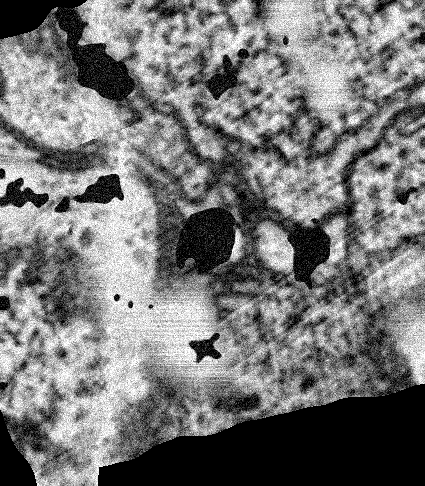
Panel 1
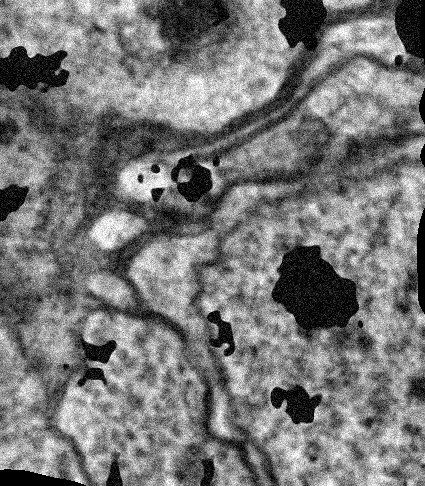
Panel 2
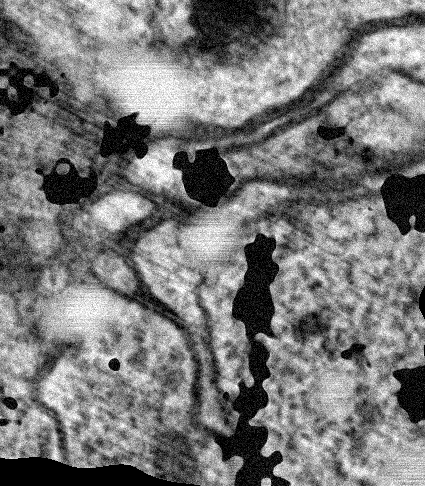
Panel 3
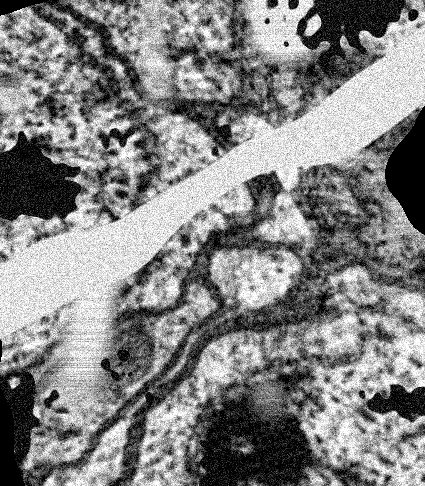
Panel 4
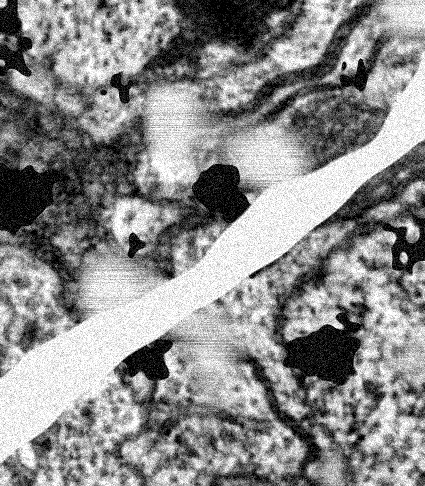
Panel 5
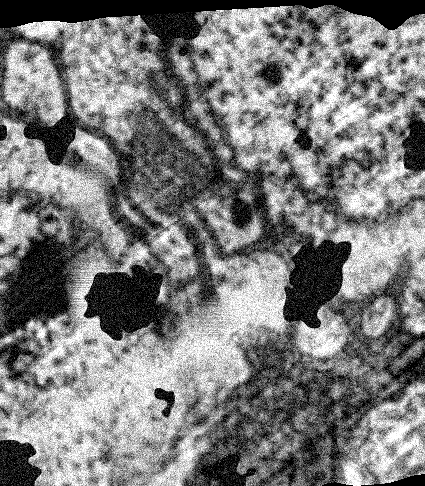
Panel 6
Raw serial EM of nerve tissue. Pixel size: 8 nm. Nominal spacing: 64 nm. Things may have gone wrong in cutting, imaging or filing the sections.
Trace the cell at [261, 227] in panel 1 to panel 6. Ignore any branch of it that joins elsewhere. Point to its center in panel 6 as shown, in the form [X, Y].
[322, 332]

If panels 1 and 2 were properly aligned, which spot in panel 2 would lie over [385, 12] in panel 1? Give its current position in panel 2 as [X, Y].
[304, 445]

